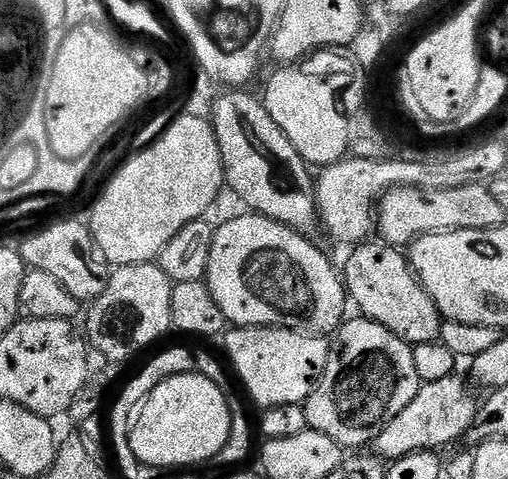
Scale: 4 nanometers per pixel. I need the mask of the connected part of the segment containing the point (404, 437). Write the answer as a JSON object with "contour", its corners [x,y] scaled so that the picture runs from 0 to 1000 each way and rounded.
{"contour":[[[890,785],[876,793],[839,800],[827,812],[821,835],[758,894],[758,902],[742,916],[744,954],[754,960],[783,960],[807,948],[825,948],[833,939],[872,944],[878,931],[894,927],[927,898],[935,871],[943,864],[943,848],[927,825],[927,814],[904,791]]]}

